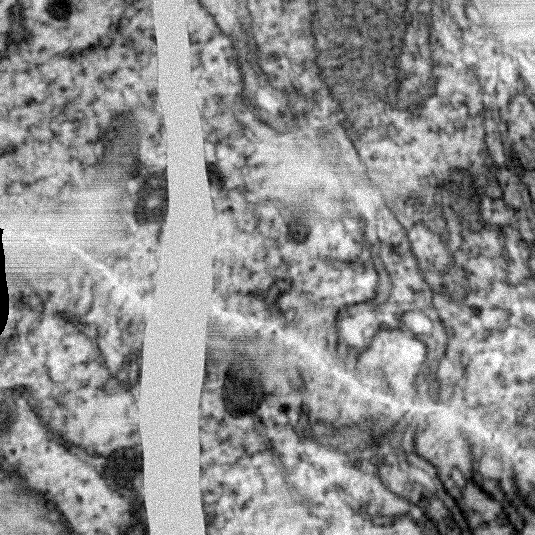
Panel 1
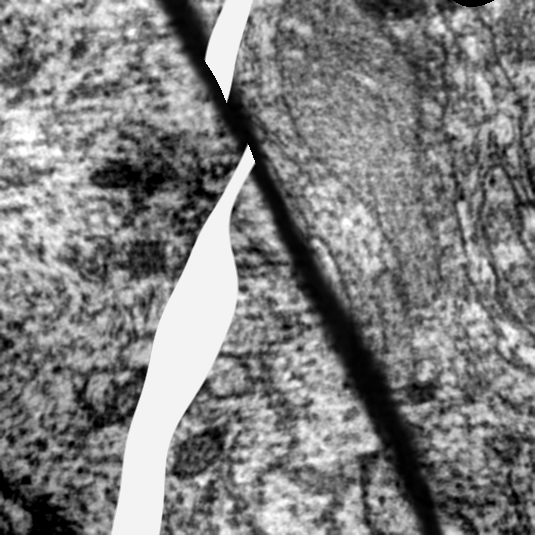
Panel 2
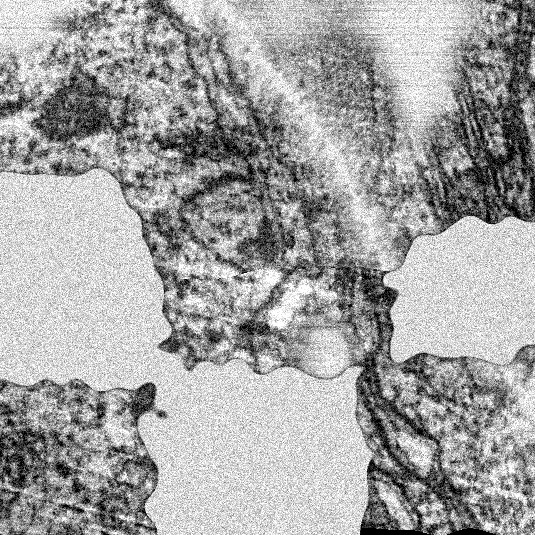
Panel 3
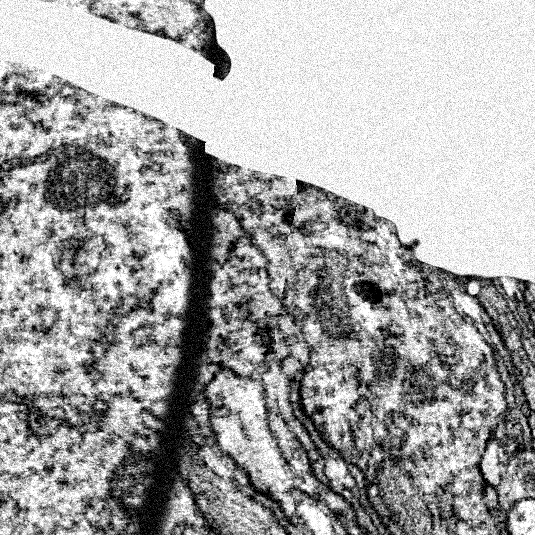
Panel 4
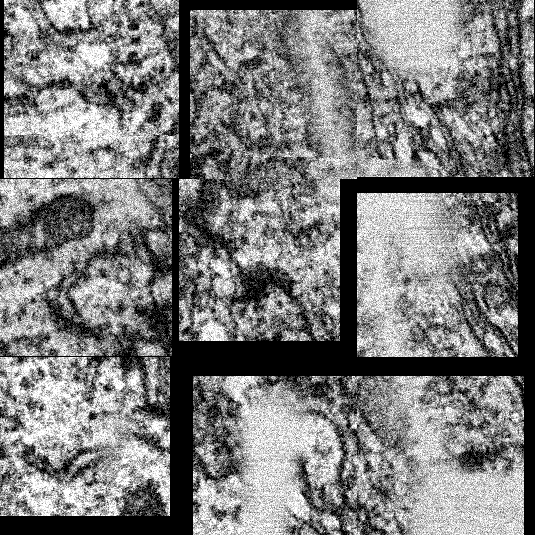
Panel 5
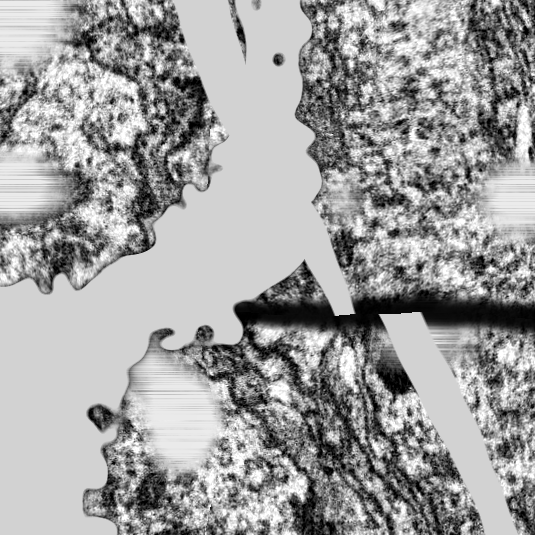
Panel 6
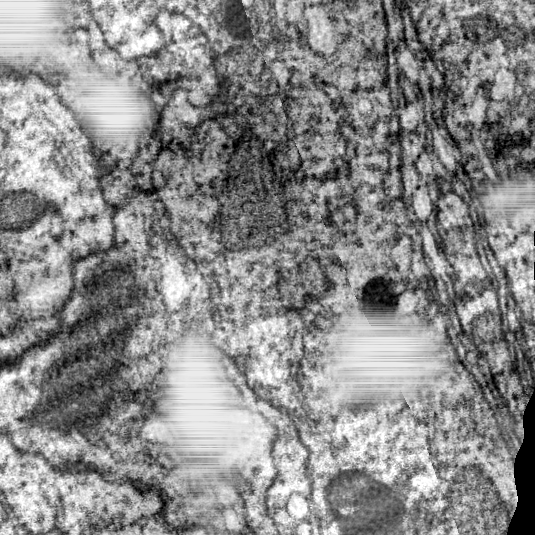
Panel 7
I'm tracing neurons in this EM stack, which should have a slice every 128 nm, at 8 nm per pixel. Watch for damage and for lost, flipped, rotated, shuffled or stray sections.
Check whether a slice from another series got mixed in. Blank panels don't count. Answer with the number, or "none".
none

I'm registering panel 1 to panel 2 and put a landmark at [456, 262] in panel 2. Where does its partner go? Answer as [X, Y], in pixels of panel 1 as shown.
[495, 190]

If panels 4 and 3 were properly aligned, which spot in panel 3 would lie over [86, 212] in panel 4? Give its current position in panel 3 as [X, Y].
[68, 142]

